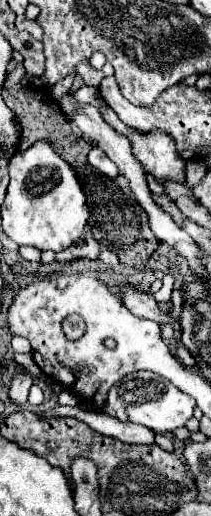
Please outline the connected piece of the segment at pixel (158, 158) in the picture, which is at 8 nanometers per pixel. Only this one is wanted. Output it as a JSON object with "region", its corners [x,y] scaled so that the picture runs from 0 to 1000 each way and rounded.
{"region":[[[498,200],[469,207],[469,219],[488,223],[507,242],[526,242],[555,258],[592,262],[621,273],[640,308],[744,351],[773,343],[848,347],[858,355],[877,351],[877,312],[829,293],[829,273],[810,262],[744,254],[744,250],[706,254],[706,258],[659,258],[602,242],[583,242],[573,231]]]}

